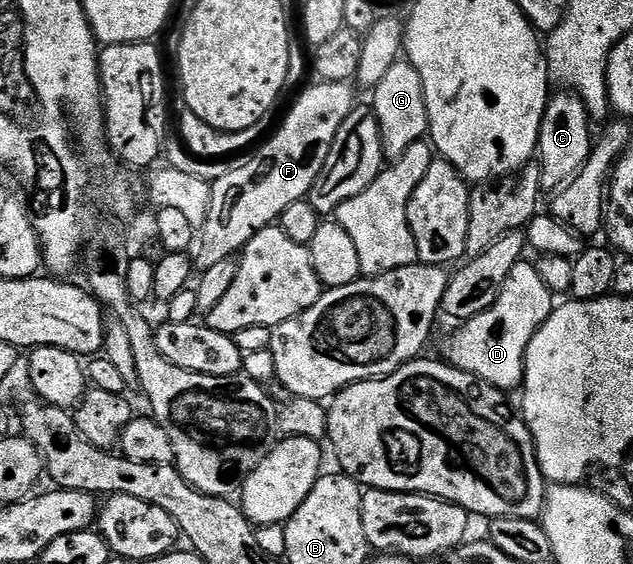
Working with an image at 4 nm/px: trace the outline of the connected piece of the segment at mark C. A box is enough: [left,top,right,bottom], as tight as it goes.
[537,91,592,191]

